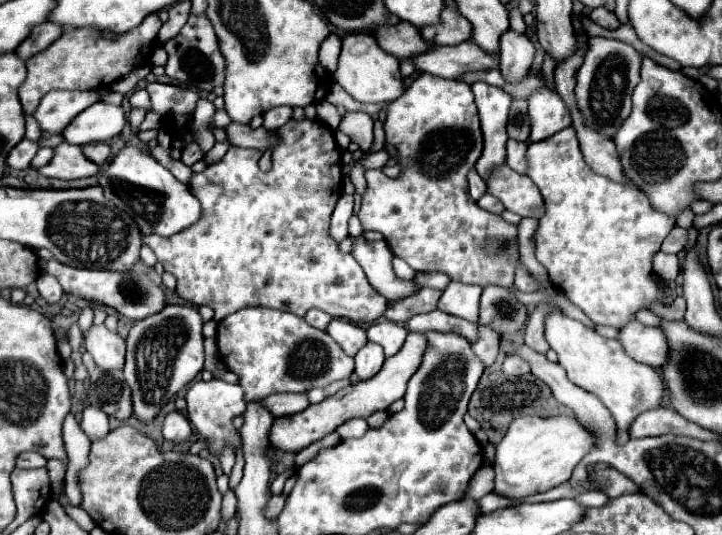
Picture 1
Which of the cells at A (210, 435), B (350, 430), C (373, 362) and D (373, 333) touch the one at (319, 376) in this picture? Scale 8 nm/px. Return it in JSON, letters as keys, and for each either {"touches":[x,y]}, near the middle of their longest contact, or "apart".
{"A":{"touches":[242,392]},"B":"apart","C":{"touches":[353,363]},"D":"apart"}

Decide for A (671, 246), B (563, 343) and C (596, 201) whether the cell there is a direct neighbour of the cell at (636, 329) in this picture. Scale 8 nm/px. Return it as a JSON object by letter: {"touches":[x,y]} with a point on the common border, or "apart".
{"A":"apart","B":{"touches":[634,358]},"C":{"touches":[626,323]}}

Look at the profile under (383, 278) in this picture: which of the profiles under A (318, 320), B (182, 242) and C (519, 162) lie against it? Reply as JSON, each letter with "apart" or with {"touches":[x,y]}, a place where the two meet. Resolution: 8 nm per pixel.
{"A":"apart","B":{"touches":[368,279]},"C":"apart"}

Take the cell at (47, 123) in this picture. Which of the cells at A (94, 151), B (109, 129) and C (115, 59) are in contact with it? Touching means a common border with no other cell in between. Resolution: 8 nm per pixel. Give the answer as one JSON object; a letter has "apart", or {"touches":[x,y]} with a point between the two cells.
{"A":"apart","B":{"touches":[78,113]},"C":{"touches":[61,89]}}

